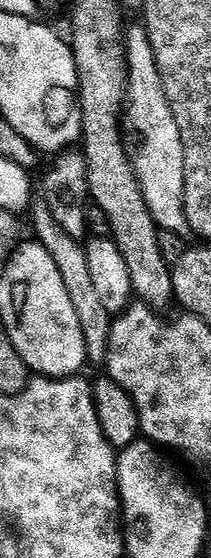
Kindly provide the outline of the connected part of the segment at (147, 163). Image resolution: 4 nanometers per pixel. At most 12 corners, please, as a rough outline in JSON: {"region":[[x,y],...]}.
{"region":[[143,26],[129,30],[124,147],[157,228],[192,235],[182,133]]}

